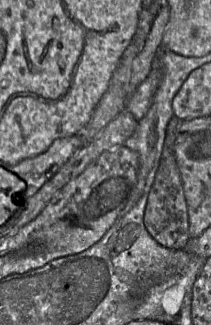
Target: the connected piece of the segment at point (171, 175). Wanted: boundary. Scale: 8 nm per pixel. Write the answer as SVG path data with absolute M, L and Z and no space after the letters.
M173 116L168 123L159 166L152 182L144 217L145 226L150 235L161 246L173 250L185 249L190 240L187 204L174 154L174 147L177 143L177 128L181 122L182 120Z

